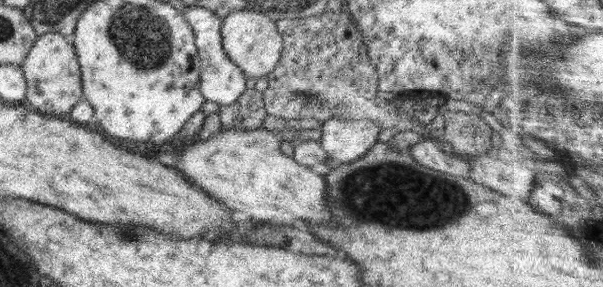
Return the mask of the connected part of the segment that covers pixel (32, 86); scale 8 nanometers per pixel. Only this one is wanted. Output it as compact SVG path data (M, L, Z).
M62 34L38 35L20 68L26 80L25 101L31 110L61 117L83 98L81 67L79 67L77 53L71 40Z

